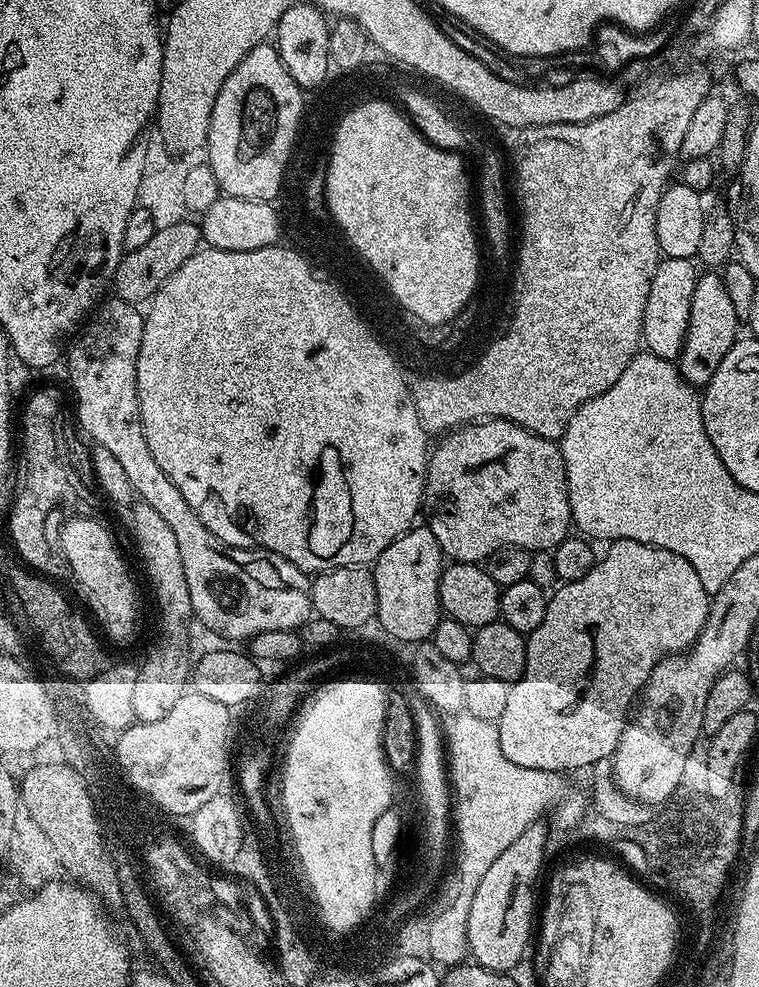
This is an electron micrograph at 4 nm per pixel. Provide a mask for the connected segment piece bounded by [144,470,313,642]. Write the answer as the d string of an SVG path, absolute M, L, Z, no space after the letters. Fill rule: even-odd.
M162 471L156 472L152 484L144 488L144 492L148 492L144 503L150 507L160 504L160 514L168 516L166 526L176 524L174 538L178 538L178 550L182 550L182 566L186 566L186 586L190 586L195 619L200 619L210 631L241 642L266 630L291 632L307 624L313 615L312 582L305 572L288 560L248 560L247 551L231 552L227 544L203 525L190 506L184 508L186 500L180 500L182 494L176 496L176 488L168 488L168 484L160 480ZM152 488L160 492L160 500L152 500L152 496L156 496Z

